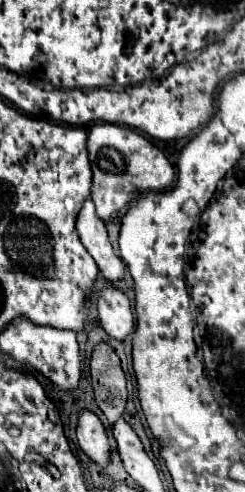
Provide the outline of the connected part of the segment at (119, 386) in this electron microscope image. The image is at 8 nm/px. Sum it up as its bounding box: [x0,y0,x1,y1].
[90,343,126,423]

